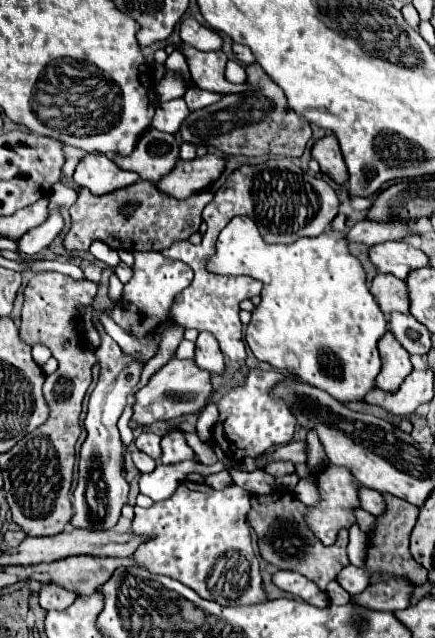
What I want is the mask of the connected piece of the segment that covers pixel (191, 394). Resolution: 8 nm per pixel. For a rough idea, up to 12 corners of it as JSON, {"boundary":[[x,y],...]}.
{"boundary":[[172,358],[136,392],[132,420],[196,414],[212,392],[194,360]]}

